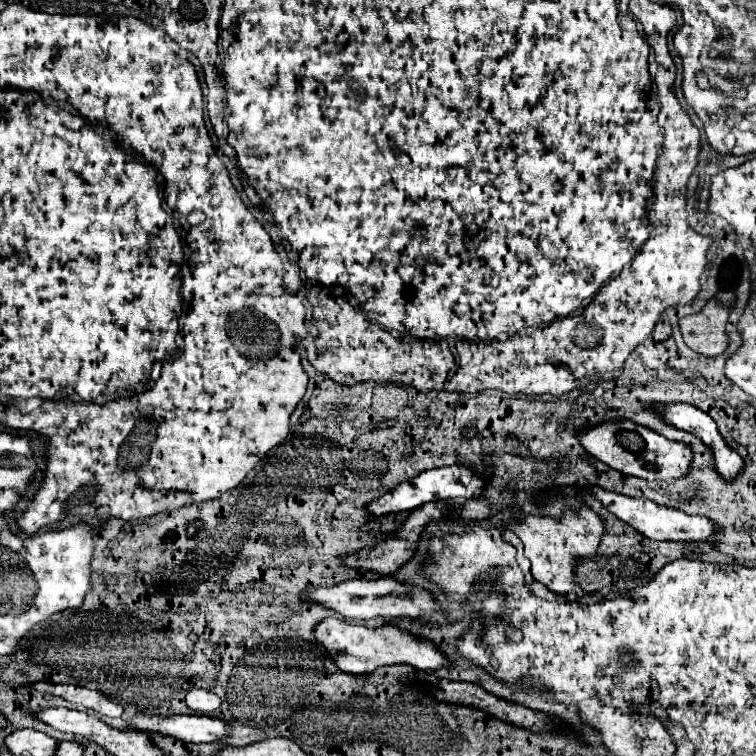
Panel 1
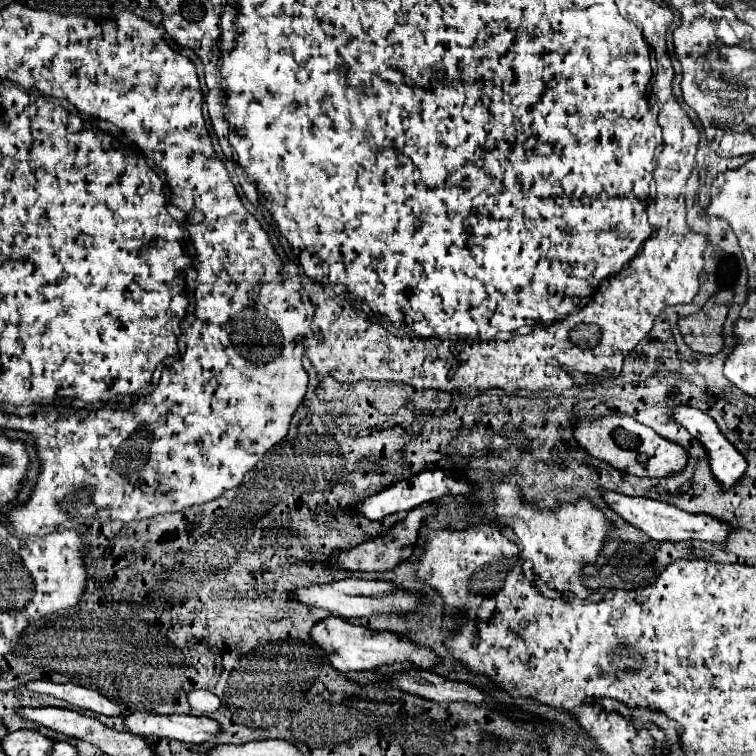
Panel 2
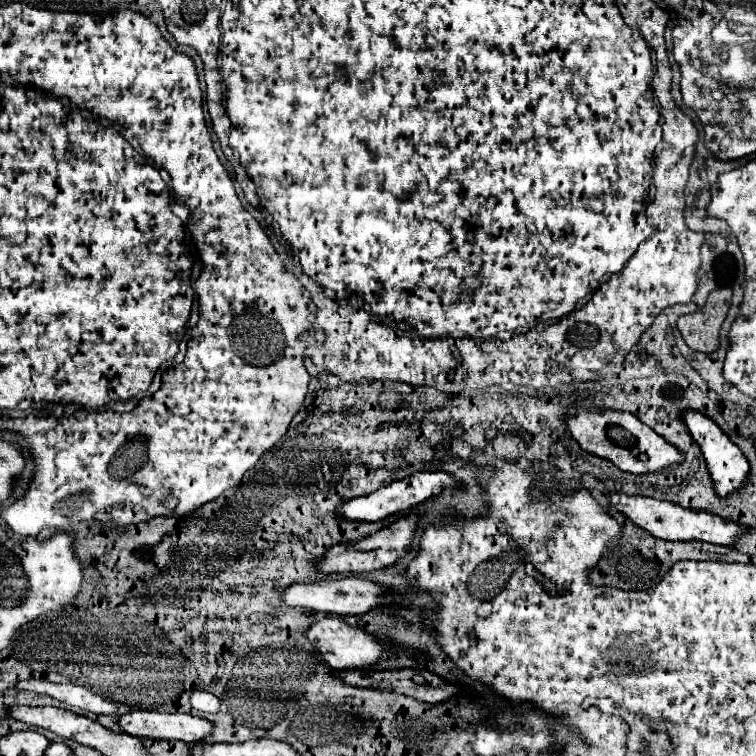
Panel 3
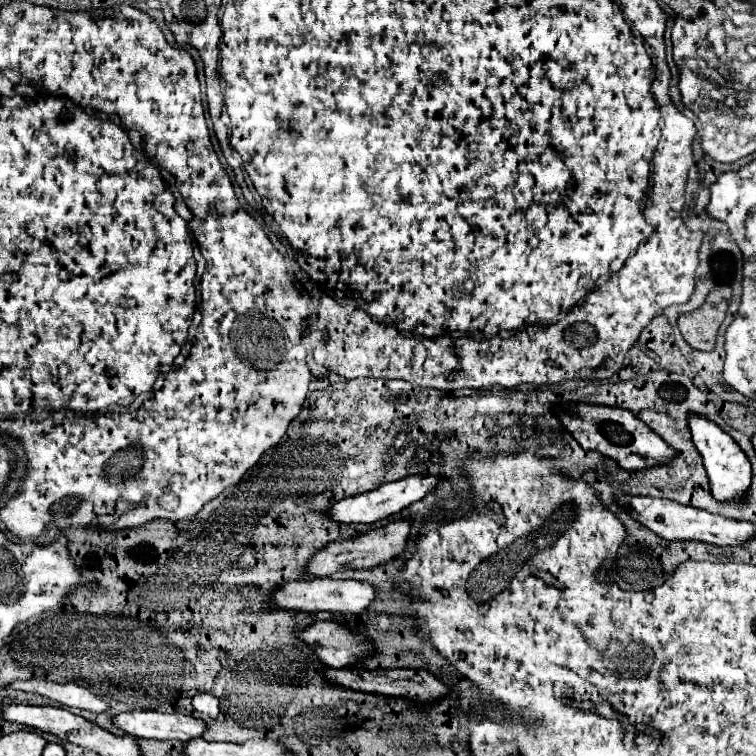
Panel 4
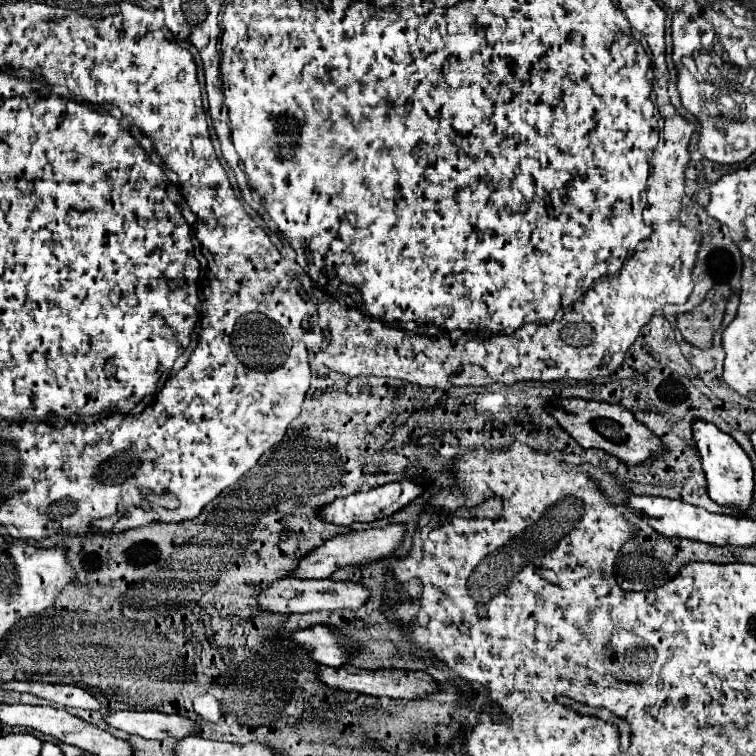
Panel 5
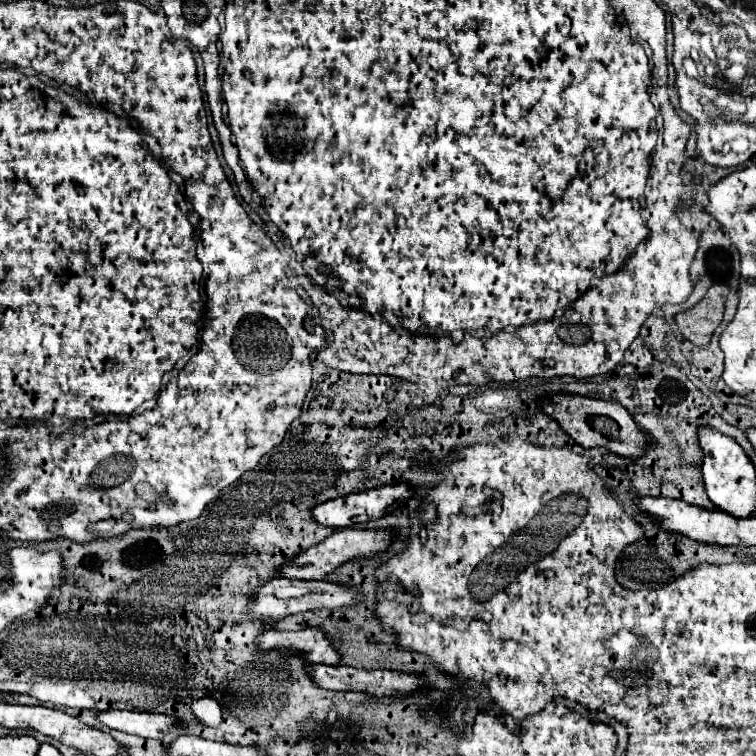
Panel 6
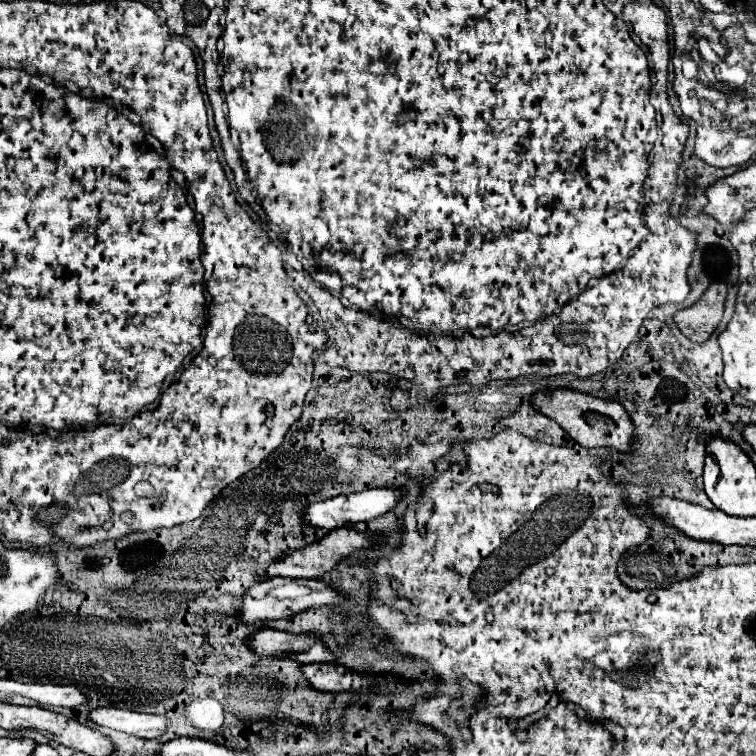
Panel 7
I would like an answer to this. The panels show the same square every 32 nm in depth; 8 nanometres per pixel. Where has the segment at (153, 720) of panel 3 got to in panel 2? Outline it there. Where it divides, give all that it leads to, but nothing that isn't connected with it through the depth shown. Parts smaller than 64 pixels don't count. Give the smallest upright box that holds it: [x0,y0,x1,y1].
[124,712,220,744]

